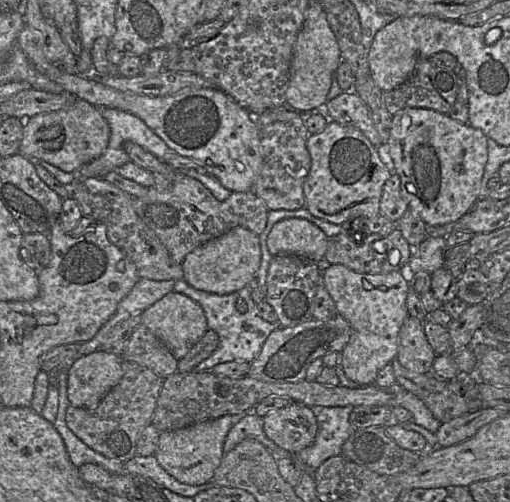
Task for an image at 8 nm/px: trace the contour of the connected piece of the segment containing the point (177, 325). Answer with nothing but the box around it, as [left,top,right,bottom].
[141,291,209,360]

